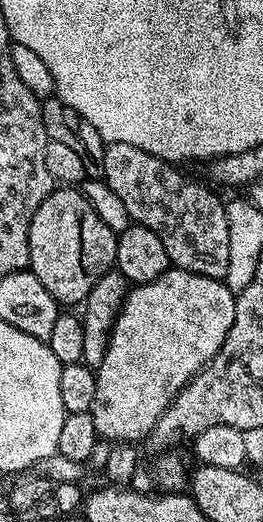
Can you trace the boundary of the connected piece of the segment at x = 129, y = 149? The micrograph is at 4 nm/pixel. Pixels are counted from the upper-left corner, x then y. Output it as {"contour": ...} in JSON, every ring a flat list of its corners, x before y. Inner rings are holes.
{"contour":[[126,142,110,144,104,150,103,181,118,194,132,222,146,226,162,238,169,261,175,267,223,280,230,266,229,209,211,192,207,183,199,184,179,172,175,163,146,154]]}

